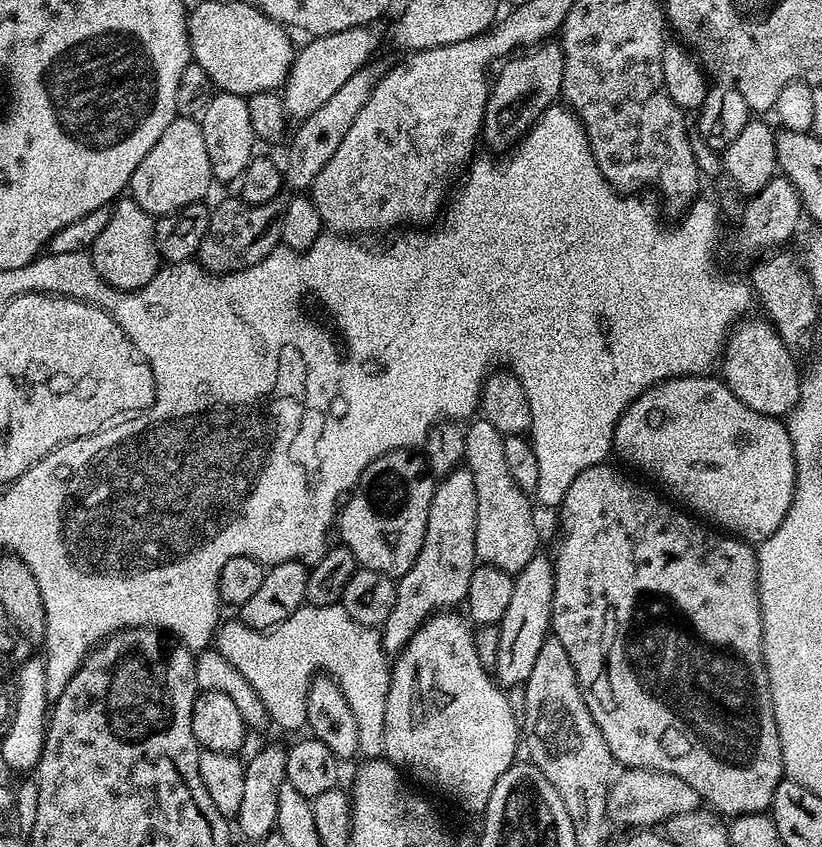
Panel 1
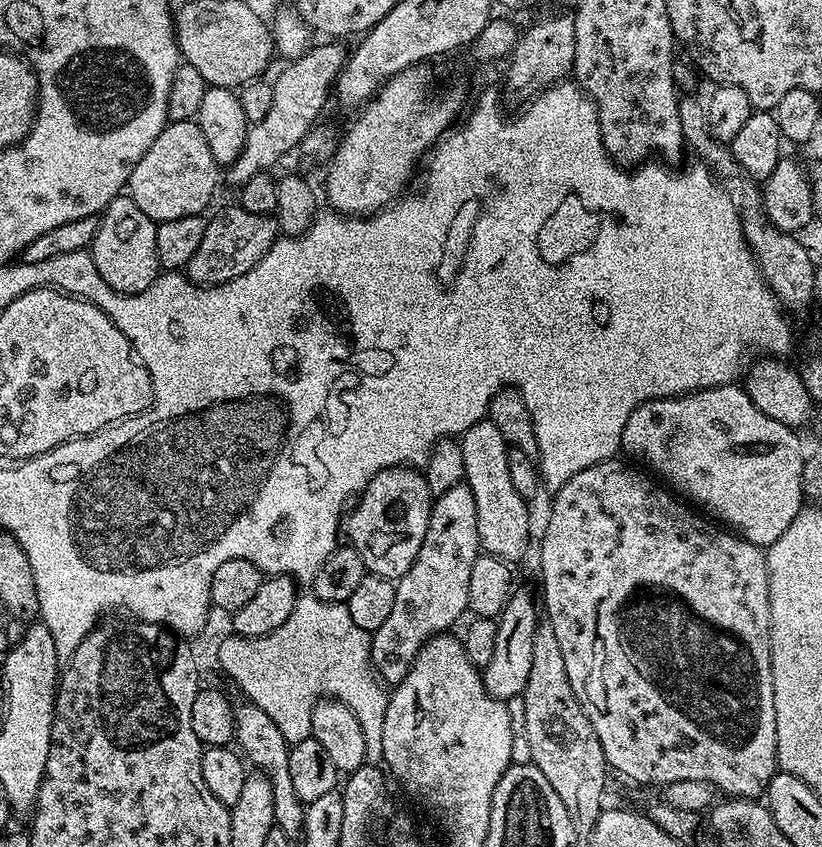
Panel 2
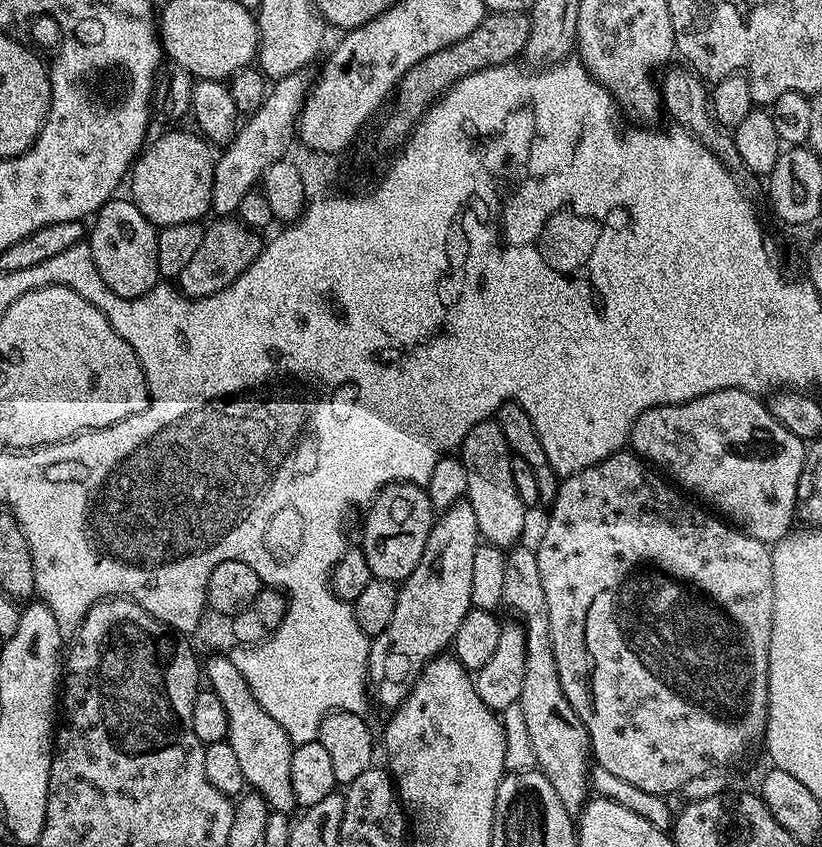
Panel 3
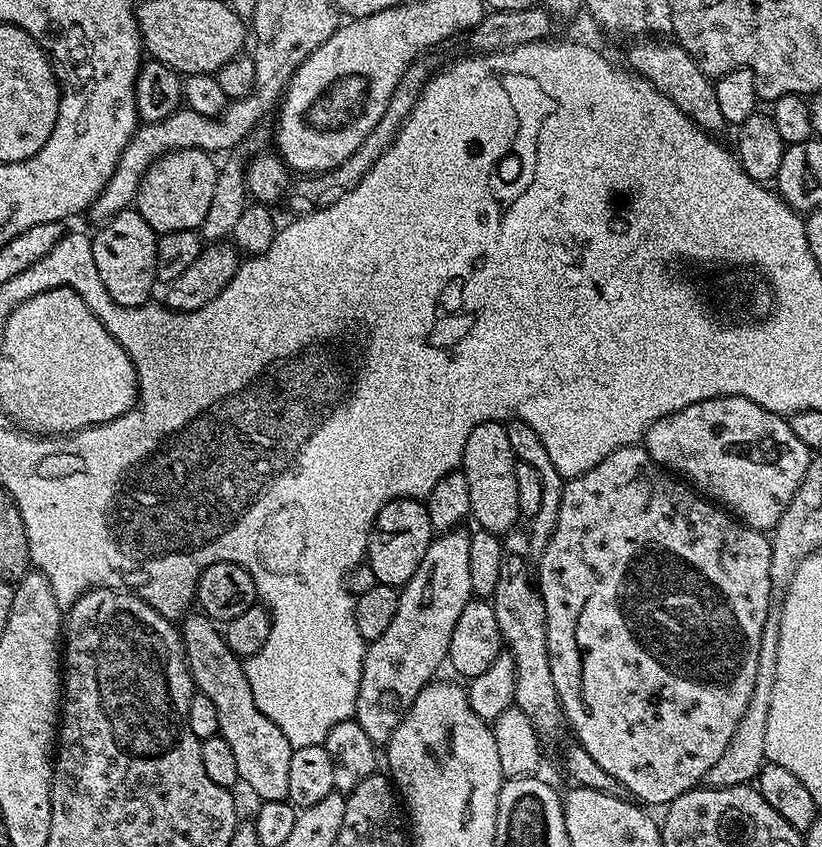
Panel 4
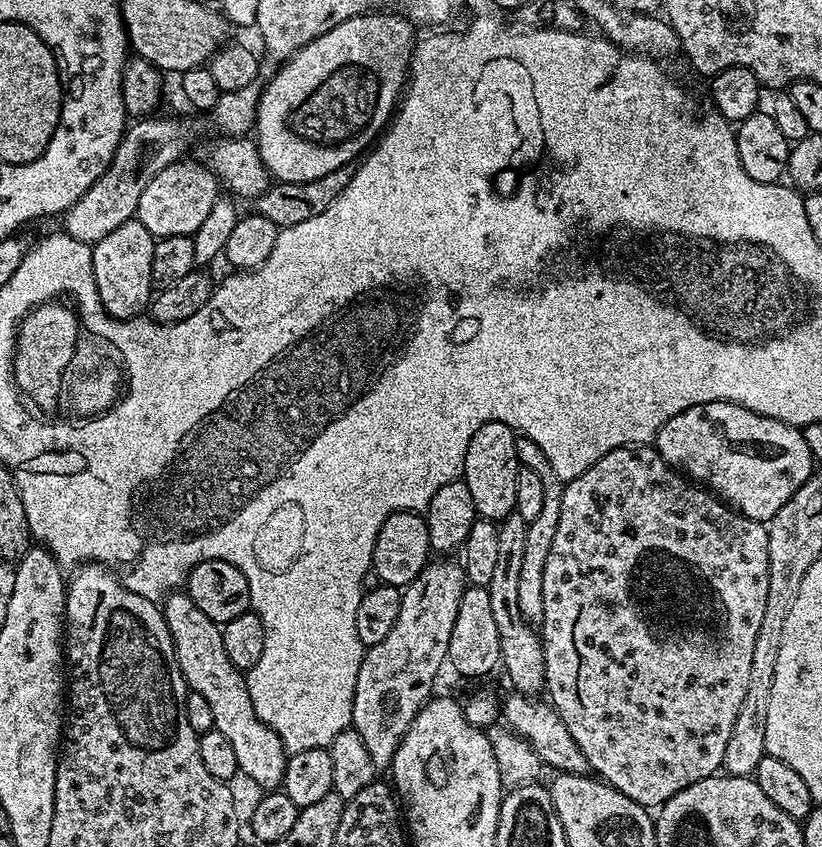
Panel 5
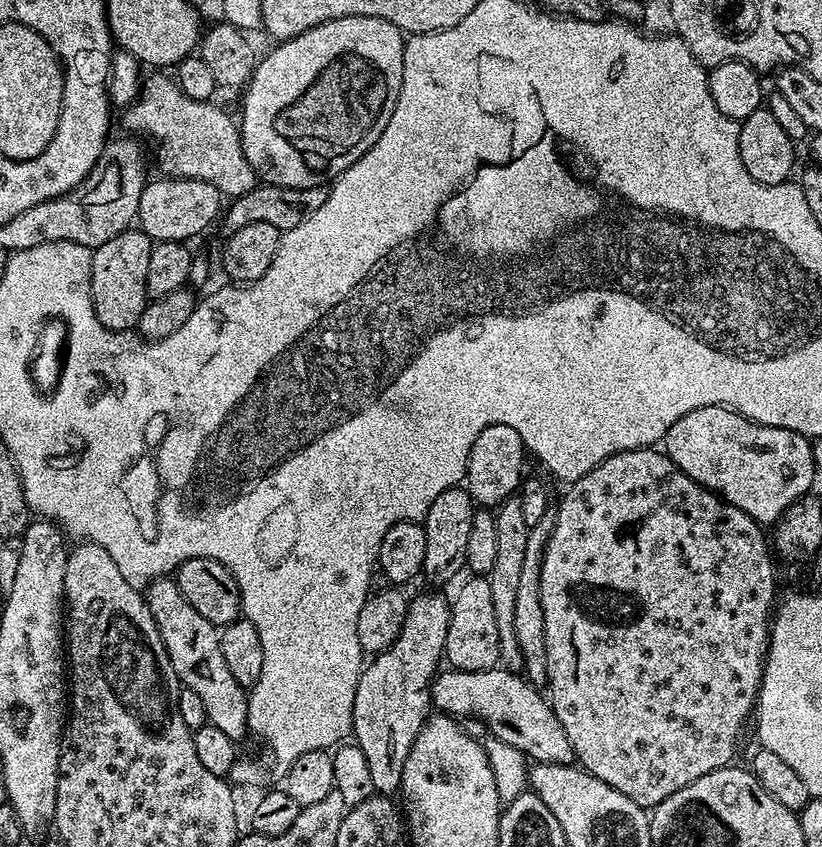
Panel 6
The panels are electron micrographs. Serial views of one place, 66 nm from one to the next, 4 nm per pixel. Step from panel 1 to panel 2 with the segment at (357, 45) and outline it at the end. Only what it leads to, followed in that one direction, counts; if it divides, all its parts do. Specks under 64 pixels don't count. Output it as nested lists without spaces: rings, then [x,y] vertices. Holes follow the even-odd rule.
[[[326,40],[318,44],[311,45],[307,51],[294,61],[285,63],[284,68],[279,72],[276,80],[272,82],[273,101],[270,104],[269,113],[266,114],[262,122],[251,125],[246,136],[246,146],[242,148],[242,153],[238,158],[227,167],[226,180],[229,180],[233,186],[239,186],[246,183],[254,174],[269,171],[271,167],[290,150],[295,151],[302,138],[309,132],[317,120],[326,100],[333,91],[337,77],[344,68],[347,60],[347,49],[343,48],[343,43]]]

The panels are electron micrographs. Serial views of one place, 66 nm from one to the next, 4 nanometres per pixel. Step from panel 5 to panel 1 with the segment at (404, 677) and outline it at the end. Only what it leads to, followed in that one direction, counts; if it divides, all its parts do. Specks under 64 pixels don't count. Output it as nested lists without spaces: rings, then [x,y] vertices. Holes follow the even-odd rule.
[[[467,466],[458,467],[437,483],[430,502],[430,514],[426,518],[422,550],[418,550],[414,566],[396,580],[394,610],[390,610],[390,618],[386,618],[379,629],[380,645],[385,652],[398,654],[437,612],[455,609],[467,601],[470,574],[478,563],[474,546],[477,518],[478,494],[474,490],[474,474],[470,474]]]

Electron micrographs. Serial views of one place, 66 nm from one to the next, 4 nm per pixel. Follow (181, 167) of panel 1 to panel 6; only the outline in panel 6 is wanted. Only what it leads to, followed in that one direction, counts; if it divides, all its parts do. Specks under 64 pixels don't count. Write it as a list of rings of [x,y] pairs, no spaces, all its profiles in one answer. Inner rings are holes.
[[[149,179],[142,190],[142,198],[138,202],[138,227],[151,240],[188,242],[191,241],[191,236],[206,231],[215,220],[217,223],[222,212],[222,197],[213,184],[205,180],[159,179]]]

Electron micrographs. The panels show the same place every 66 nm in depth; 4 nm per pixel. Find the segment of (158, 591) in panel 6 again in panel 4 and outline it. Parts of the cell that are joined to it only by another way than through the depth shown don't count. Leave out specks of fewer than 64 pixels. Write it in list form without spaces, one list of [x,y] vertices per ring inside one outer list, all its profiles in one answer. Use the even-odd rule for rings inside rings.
[[[199,610],[183,617],[182,639],[193,685],[218,709],[218,734],[234,754],[240,784],[253,788],[257,801],[287,800],[293,749],[290,742],[286,742],[286,734],[282,734],[282,730],[278,730],[278,726],[274,726],[254,702],[241,657],[230,650],[217,621]]]

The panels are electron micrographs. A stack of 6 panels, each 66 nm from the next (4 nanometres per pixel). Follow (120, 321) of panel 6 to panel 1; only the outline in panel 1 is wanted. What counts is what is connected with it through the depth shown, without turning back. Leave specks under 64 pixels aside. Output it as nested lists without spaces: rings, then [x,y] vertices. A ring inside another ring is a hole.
[[[131,198],[117,199],[111,209],[110,222],[106,222],[102,234],[92,243],[90,255],[98,274],[111,288],[133,292],[146,286],[162,267],[156,245],[156,220]]]

